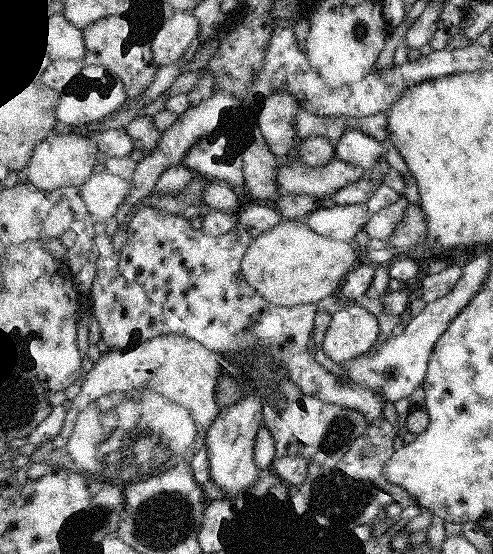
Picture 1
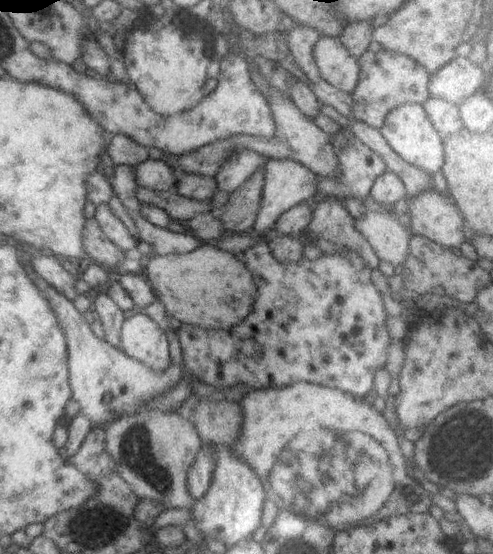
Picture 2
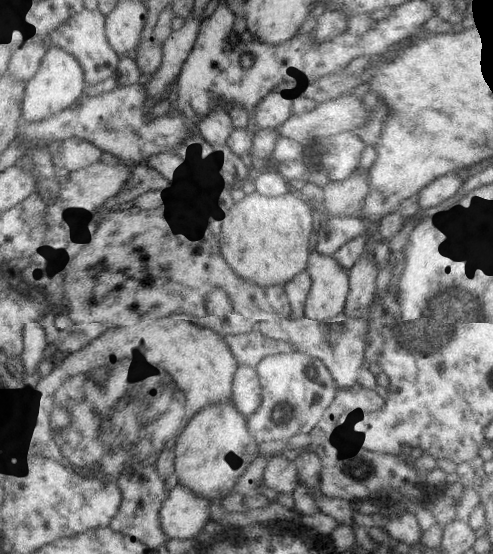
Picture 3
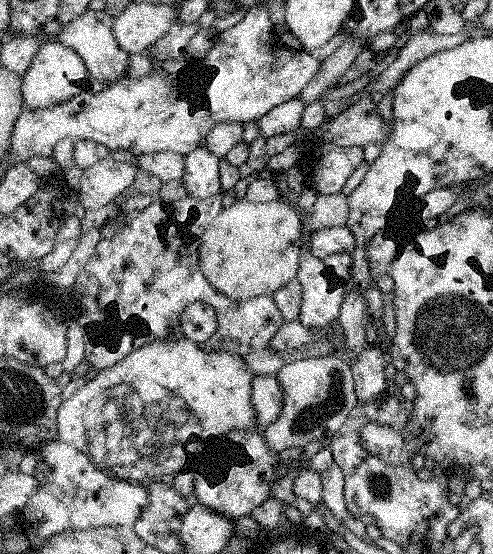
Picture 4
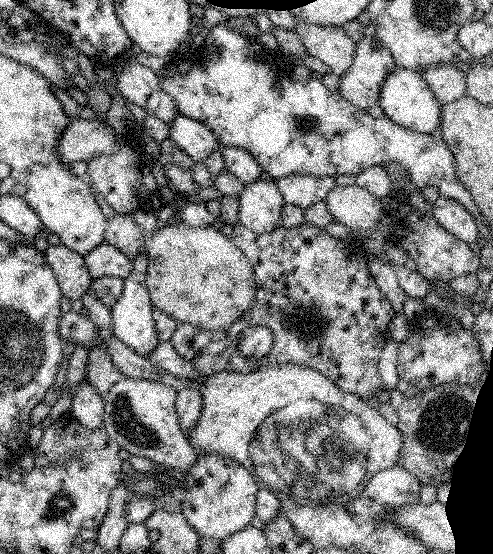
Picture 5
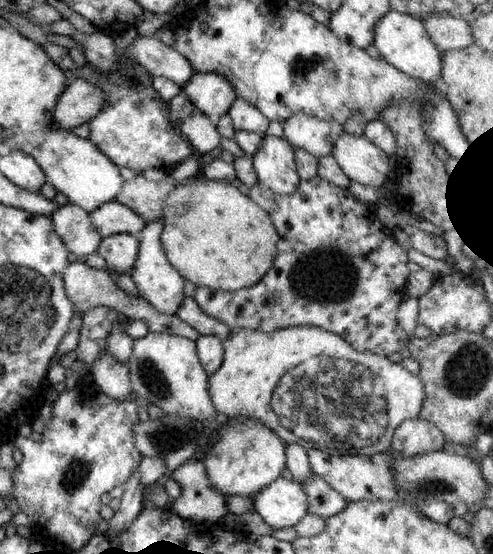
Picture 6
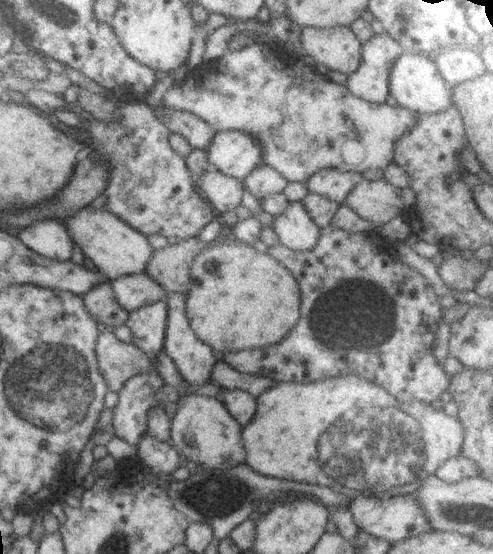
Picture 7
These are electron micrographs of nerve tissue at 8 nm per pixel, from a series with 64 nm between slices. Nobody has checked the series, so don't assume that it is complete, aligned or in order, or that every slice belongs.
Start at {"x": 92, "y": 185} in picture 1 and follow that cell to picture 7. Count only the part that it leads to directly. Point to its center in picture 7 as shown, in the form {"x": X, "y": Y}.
{"x": 377, "y": 202}

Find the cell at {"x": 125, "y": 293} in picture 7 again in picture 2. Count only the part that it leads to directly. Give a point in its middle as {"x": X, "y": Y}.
{"x": 137, "y": 288}

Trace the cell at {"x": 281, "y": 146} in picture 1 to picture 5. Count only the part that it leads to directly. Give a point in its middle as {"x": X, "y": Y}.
{"x": 237, "y": 161}

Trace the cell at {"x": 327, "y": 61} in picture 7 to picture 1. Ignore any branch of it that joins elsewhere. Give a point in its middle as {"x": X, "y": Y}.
{"x": 170, "y": 40}

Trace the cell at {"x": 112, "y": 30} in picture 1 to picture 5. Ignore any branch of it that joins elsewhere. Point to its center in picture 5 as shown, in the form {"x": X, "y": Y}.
{"x": 362, "y": 84}

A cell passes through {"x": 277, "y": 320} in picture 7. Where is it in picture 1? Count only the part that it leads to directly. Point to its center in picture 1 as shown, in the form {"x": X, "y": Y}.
{"x": 290, "y": 266}

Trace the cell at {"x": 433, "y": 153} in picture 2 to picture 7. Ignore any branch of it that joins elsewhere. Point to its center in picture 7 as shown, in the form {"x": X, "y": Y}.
{"x": 416, "y": 84}

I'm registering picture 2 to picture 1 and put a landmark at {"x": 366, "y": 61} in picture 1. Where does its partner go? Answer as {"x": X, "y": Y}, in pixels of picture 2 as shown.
{"x": 144, "y": 89}

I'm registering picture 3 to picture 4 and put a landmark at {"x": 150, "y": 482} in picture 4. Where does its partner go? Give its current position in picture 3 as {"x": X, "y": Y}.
{"x": 126, "y": 474}

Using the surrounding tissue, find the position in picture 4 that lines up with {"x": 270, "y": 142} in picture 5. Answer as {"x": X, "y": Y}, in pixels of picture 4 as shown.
{"x": 200, "y": 120}

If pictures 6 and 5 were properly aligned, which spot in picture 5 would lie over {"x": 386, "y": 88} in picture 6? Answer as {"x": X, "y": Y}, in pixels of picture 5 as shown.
{"x": 382, "y": 140}

